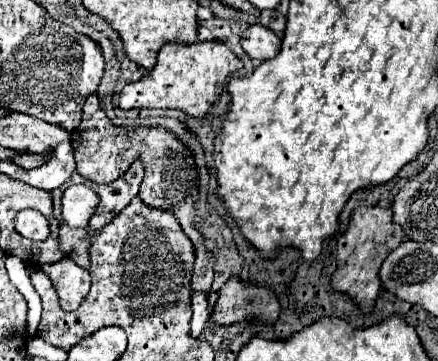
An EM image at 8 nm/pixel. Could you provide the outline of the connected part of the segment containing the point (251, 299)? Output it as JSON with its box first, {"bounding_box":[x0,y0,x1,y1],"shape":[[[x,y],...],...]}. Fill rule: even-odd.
{"bounding_box":[212,276,280,326],"shape":[[[230,276],[218,294],[218,302],[212,312],[212,320],[218,326],[234,324],[240,320],[262,318],[264,322],[276,322],[280,314],[280,304],[274,296],[274,290],[262,284],[242,282],[240,276]]]}

